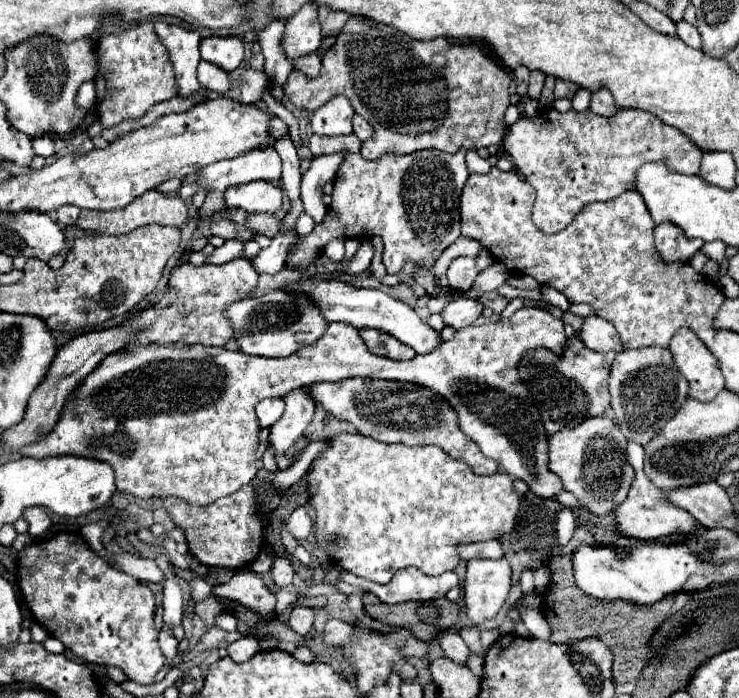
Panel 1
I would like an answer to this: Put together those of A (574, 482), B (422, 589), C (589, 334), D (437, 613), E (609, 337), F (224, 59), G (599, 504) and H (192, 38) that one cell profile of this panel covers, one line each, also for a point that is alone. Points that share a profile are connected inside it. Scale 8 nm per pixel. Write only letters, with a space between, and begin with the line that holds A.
A G
B
C E
D
F
H

